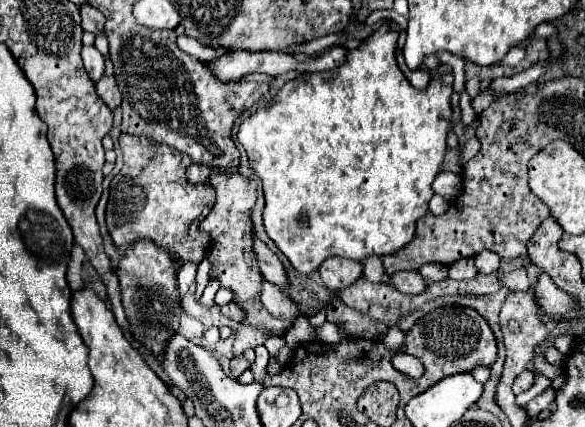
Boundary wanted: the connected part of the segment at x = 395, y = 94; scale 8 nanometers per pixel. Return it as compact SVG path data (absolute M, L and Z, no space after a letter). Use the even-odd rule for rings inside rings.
M388 27L378 29L364 45L348 53L348 61L326 73L308 73L302 79L302 87L284 87L278 91L274 97L272 105L266 109L258 109L252 117L242 121L240 131L238 131L238 141L248 153L250 159L250 169L260 177L264 197L266 197L266 209L264 209L264 227L268 237L276 243L276 247L288 257L292 267L300 275L310 275L316 271L324 259L328 257L344 257L344 259L354 259L354 261L364 261L366 257L372 255L392 255L406 247L416 233L416 221L426 215L428 203L434 197L432 181L436 175L442 171L442 163L446 157L446 139L448 133L452 131L452 105L450 97L454 93L452 89L452 73L446 75L436 75L432 77L430 85L424 91L414 89L406 77L402 75L398 63L396 63L396 31L390 31Z

